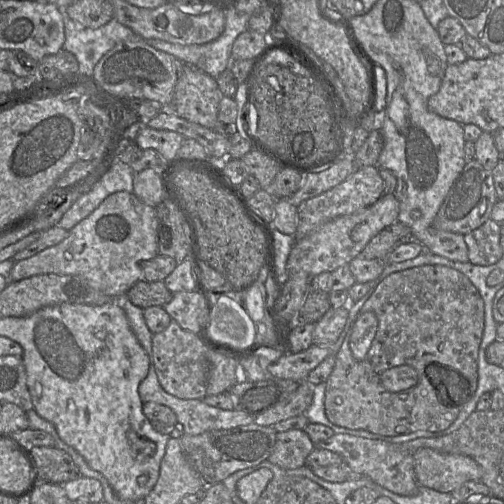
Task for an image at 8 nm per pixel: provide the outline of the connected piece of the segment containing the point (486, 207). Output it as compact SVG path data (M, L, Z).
M476 159L468 160L453 182L449 192L447 193L443 203L441 204L432 226L438 230L454 232L457 234L466 234L484 224L487 220L491 219L491 211L498 201L495 192L494 182L492 175L487 171Z

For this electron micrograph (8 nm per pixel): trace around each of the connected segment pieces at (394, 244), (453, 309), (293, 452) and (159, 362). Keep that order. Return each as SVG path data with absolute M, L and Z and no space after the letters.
M396 222L375 235L358 257L363 259L385 259L392 250L411 241L417 241L413 238L411 228Z
M422 265L394 272L381 280L365 297L348 305L349 315L344 327L344 339L335 353L335 365L325 382L324 410L335 425L363 429L375 434L397 436L419 430L437 432L447 429L460 411L472 399L477 389L478 353L485 326L484 301L475 285L461 272L443 265Z
M302 429L277 433L269 461L282 469L293 470L305 465L307 456L316 447Z
M174 320L164 331L153 334L152 360L161 387L178 398L204 399L209 372L208 350L198 333L182 329Z

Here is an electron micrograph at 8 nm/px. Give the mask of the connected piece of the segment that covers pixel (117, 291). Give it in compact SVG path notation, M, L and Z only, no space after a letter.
M120 191L105 198L62 242L16 262L10 278L15 282L41 274L72 275L84 278L104 294L122 298L133 285L144 280L141 263L158 255L156 208L144 204L133 193Z

